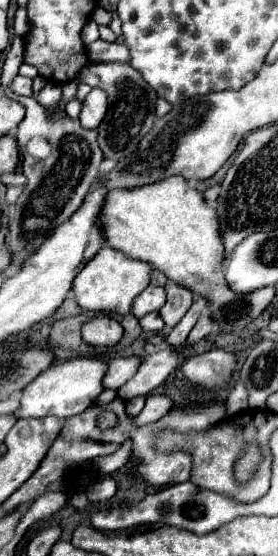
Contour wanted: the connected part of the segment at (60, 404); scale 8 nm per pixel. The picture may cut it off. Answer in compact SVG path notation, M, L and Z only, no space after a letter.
M77 356L49 366L41 376L37 376L25 390L21 398L21 408L17 418L45 418L57 414L59 418L71 418L89 408L95 398L103 392L103 378L107 372L107 362L91 356Z

